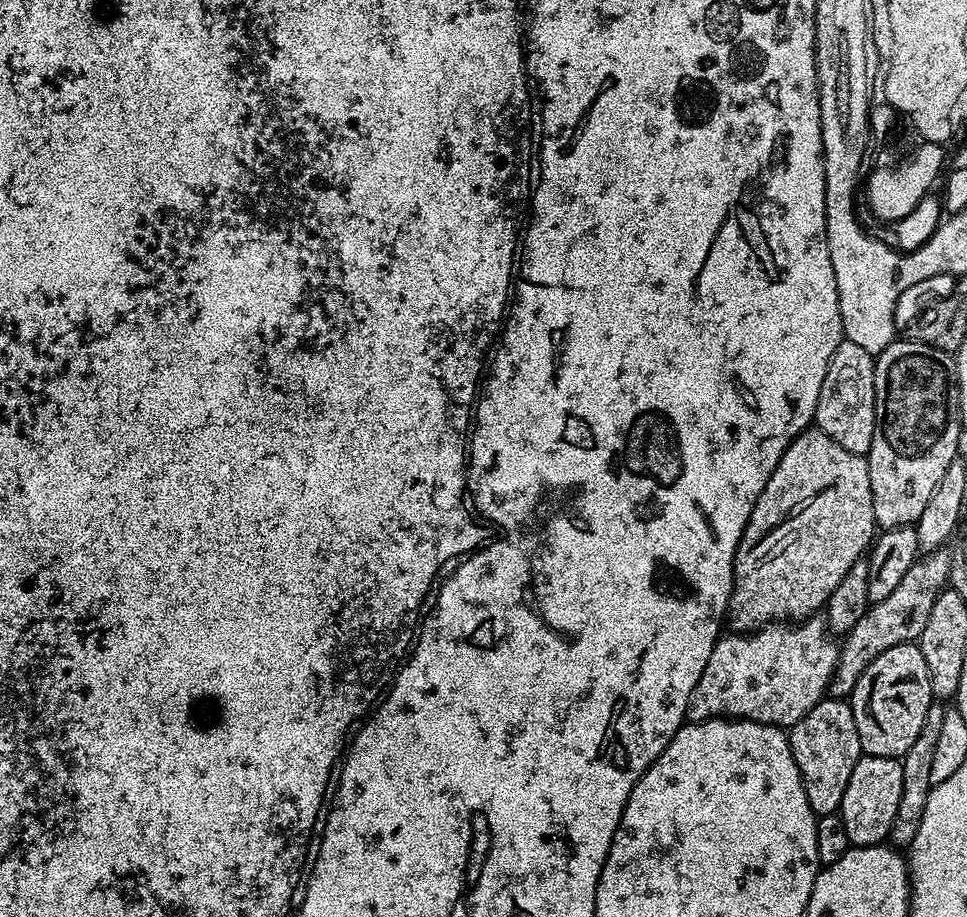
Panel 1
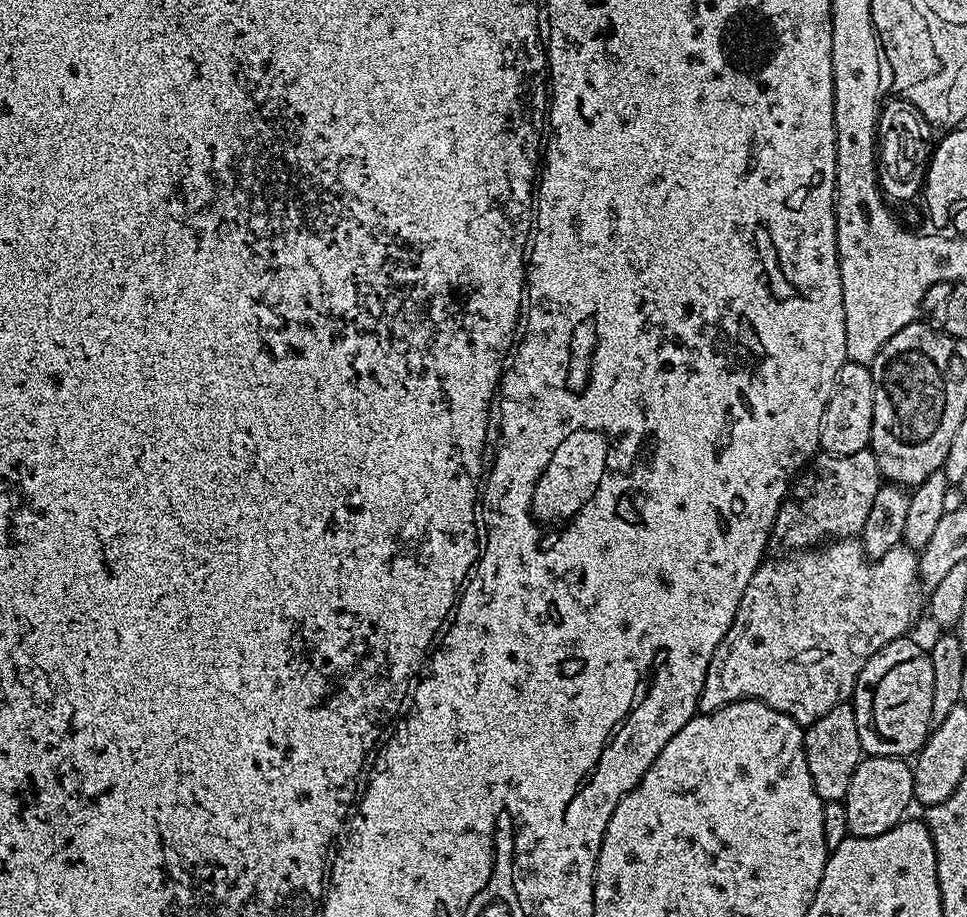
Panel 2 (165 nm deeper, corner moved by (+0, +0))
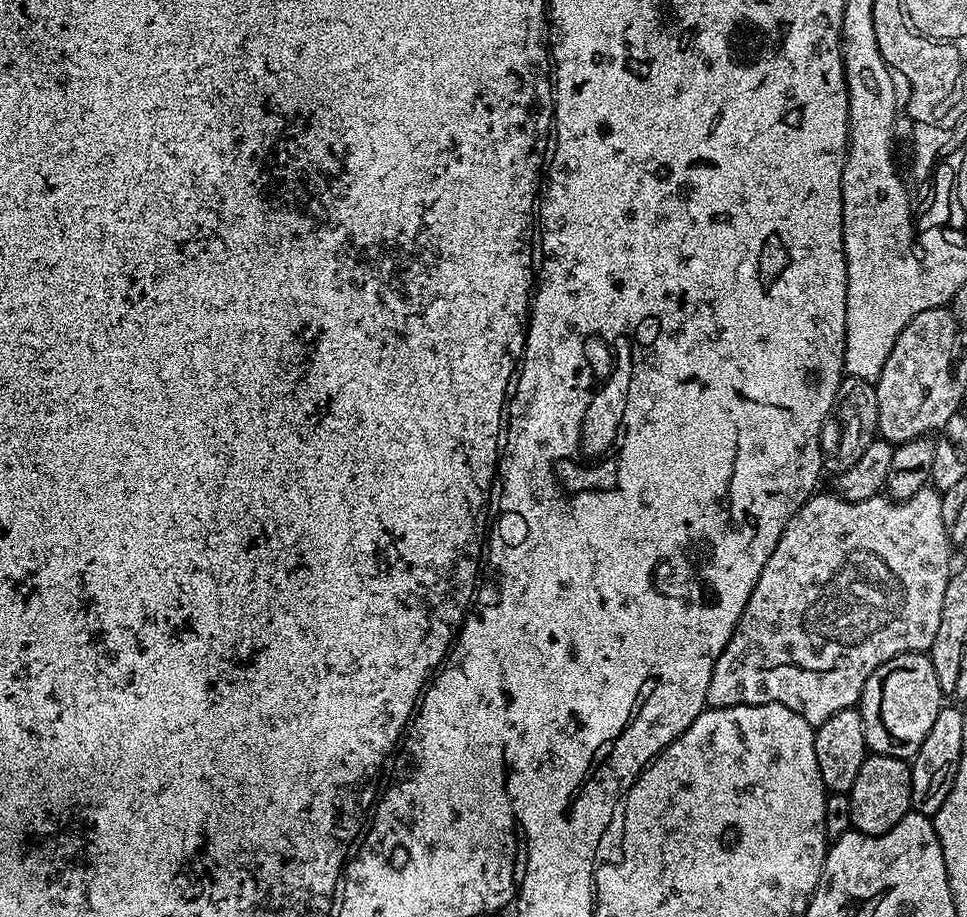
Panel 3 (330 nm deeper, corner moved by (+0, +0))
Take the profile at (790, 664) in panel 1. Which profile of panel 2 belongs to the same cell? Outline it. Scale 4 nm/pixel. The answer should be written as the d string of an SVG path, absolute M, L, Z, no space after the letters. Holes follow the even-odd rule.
M836 538L823 546L792 550L780 555L784 556L778 557L777 560L768 558L761 563L754 578L750 578L750 586L746 586L742 594L742 602L738 606L730 630L726 630L722 642L718 642L718 650L714 650L714 658L710 658L710 666L706 670L706 682L700 691L699 711L701 713L713 712L739 700L761 700L766 706L794 718L801 726L812 724L818 718L822 718L822 714L834 710L836 704L851 701L852 691L858 682L858 674L862 674L868 659L878 654L878 650L882 650L890 642L907 637L908 627L915 622L916 615L922 612L922 596L920 600L922 581L918 575L918 556L913 549L907 546L890 550L890 554L882 554L882 558L877 560L869 560L864 555L859 539Z

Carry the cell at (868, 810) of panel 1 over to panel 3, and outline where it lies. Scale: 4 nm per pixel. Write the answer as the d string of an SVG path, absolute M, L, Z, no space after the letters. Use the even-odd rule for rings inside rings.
M865 755L848 801L855 831L865 832L868 836L889 832L912 807L912 769L909 761L893 756Z

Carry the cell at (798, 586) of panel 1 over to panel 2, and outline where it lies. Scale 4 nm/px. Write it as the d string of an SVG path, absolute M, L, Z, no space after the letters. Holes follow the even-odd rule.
M870 450L845 456L817 455L789 487L787 496L780 503L772 527L772 540L780 540L784 550L803 550L823 545L829 538L859 534L881 483L880 467Z

